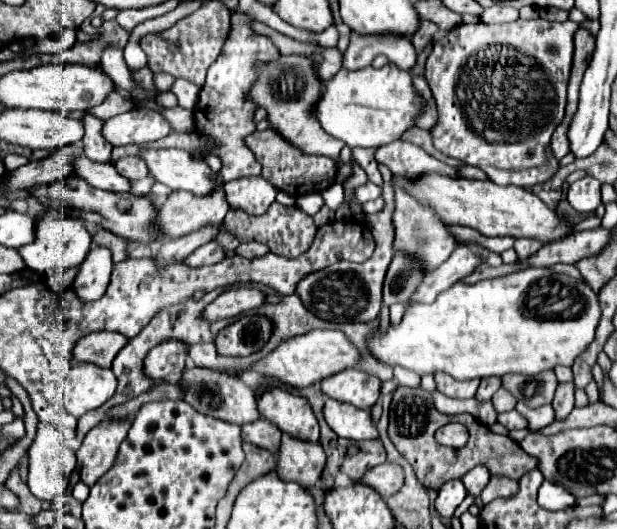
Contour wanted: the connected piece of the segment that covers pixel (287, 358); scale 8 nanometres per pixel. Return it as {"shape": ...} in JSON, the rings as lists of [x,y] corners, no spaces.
{"shape":[[[312,330],[308,334],[302,334],[302,336],[282,342],[264,360],[256,362],[252,366],[252,370],[260,372],[262,376],[278,378],[294,388],[306,388],[310,384],[324,380],[326,376],[332,376],[332,374],[342,372],[346,368],[358,366],[360,360],[362,360],[360,350],[346,338],[344,332],[340,332],[340,330]]]}

